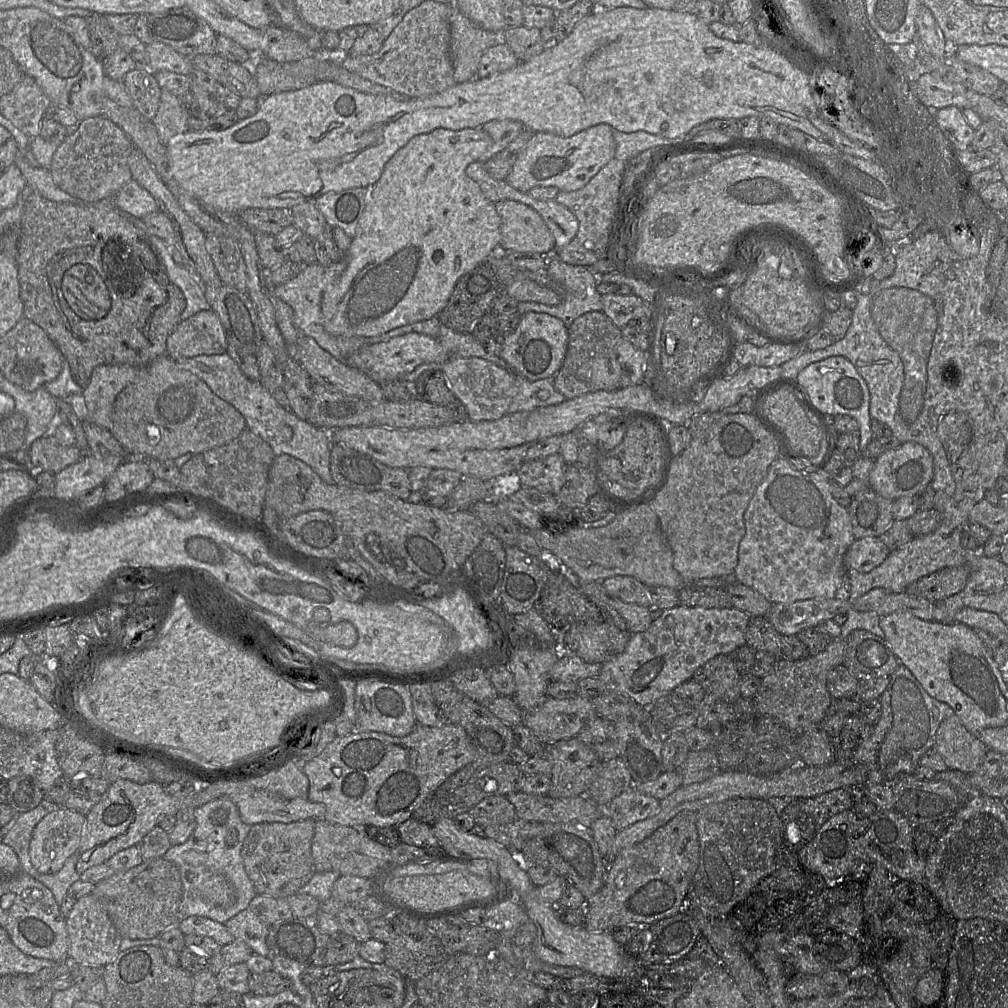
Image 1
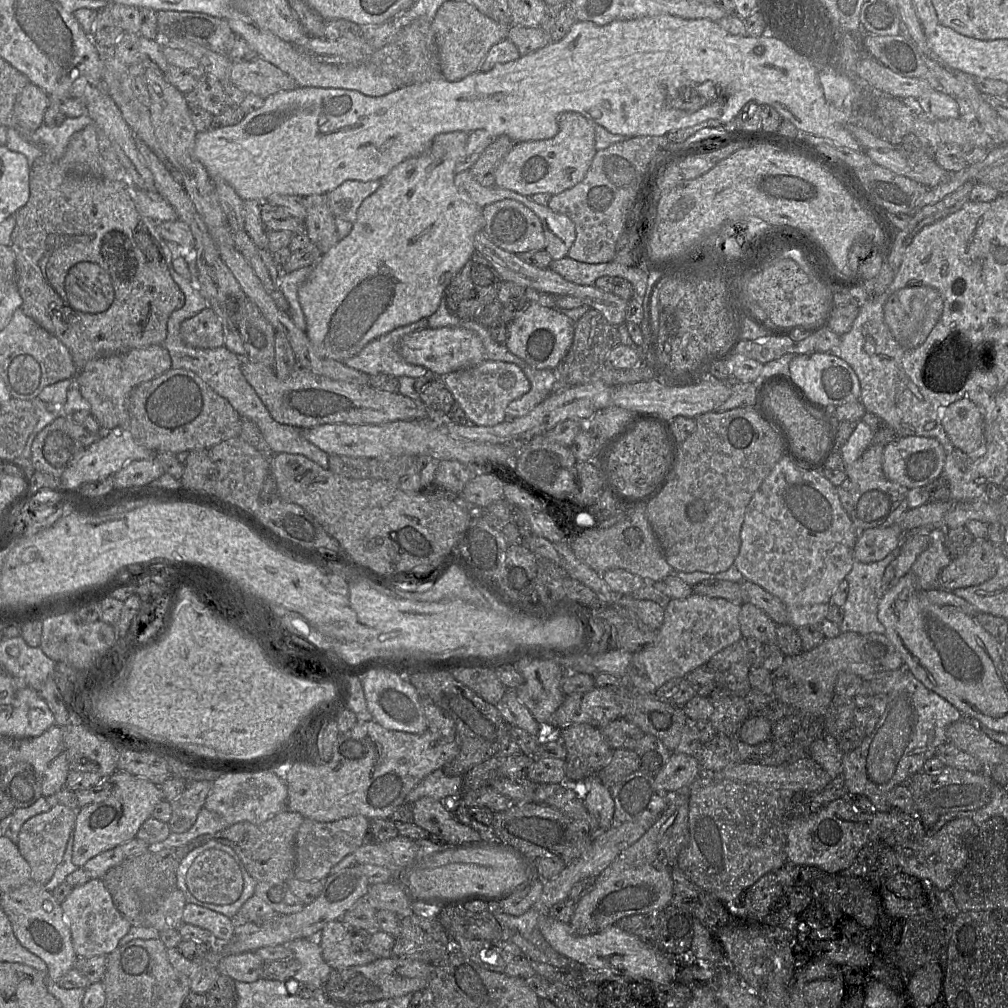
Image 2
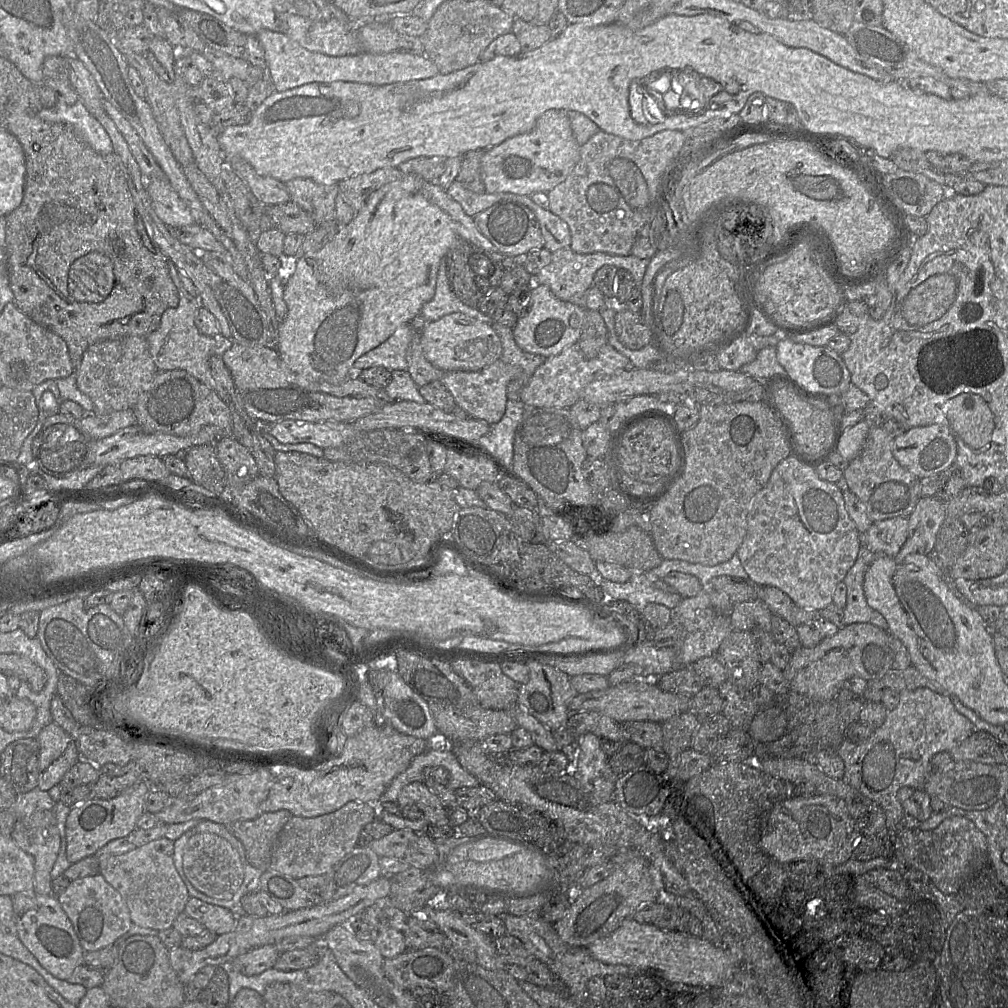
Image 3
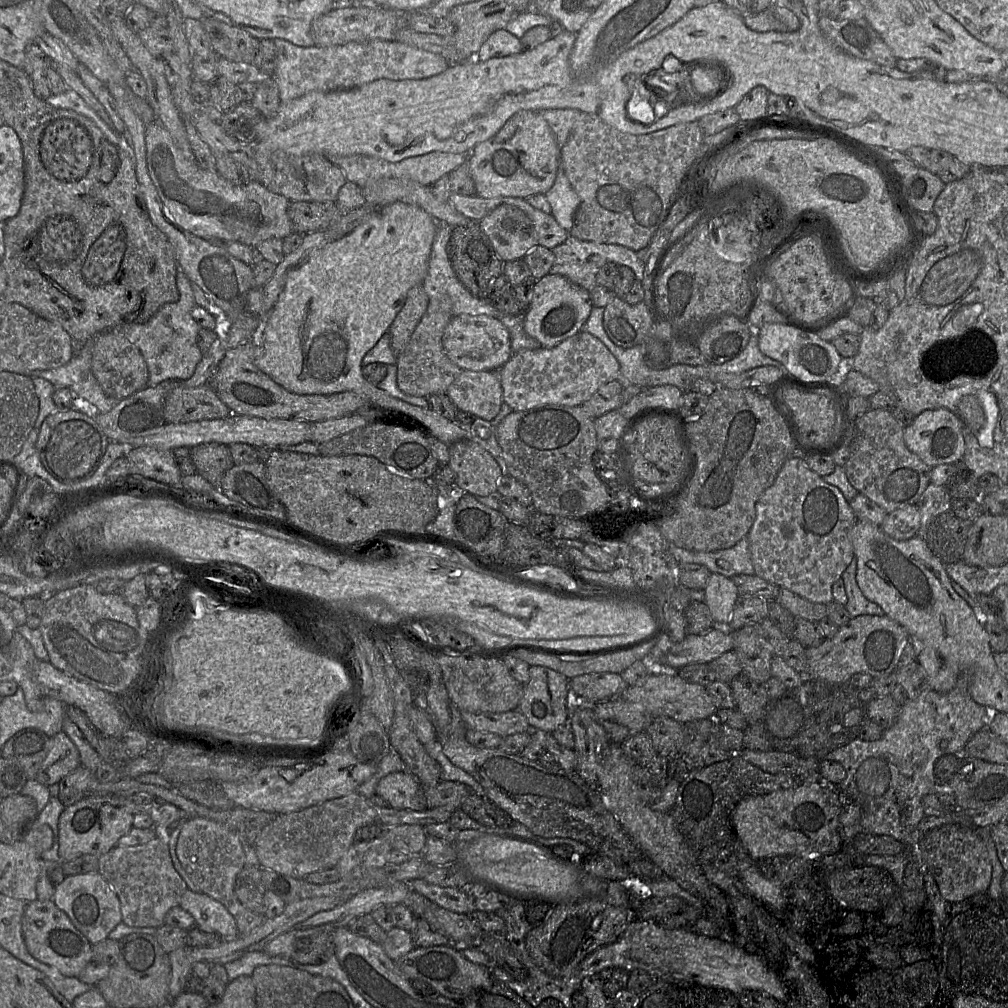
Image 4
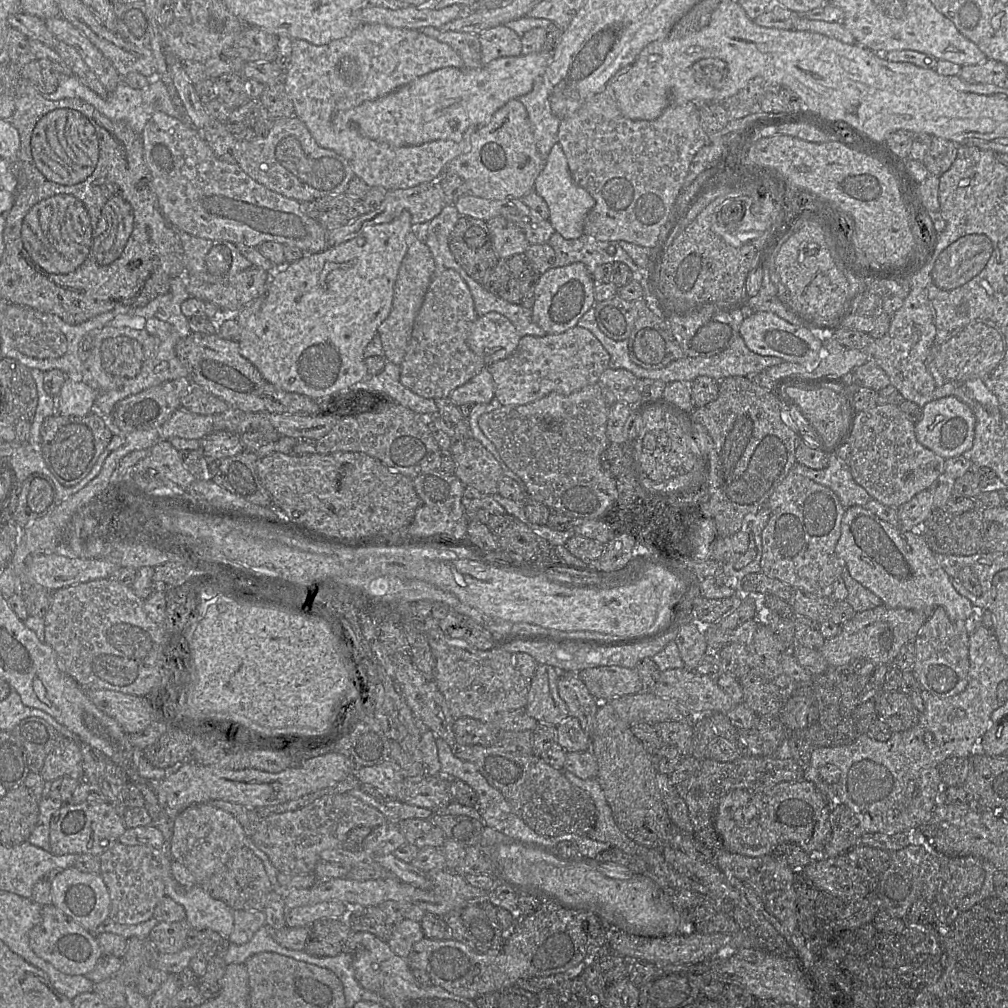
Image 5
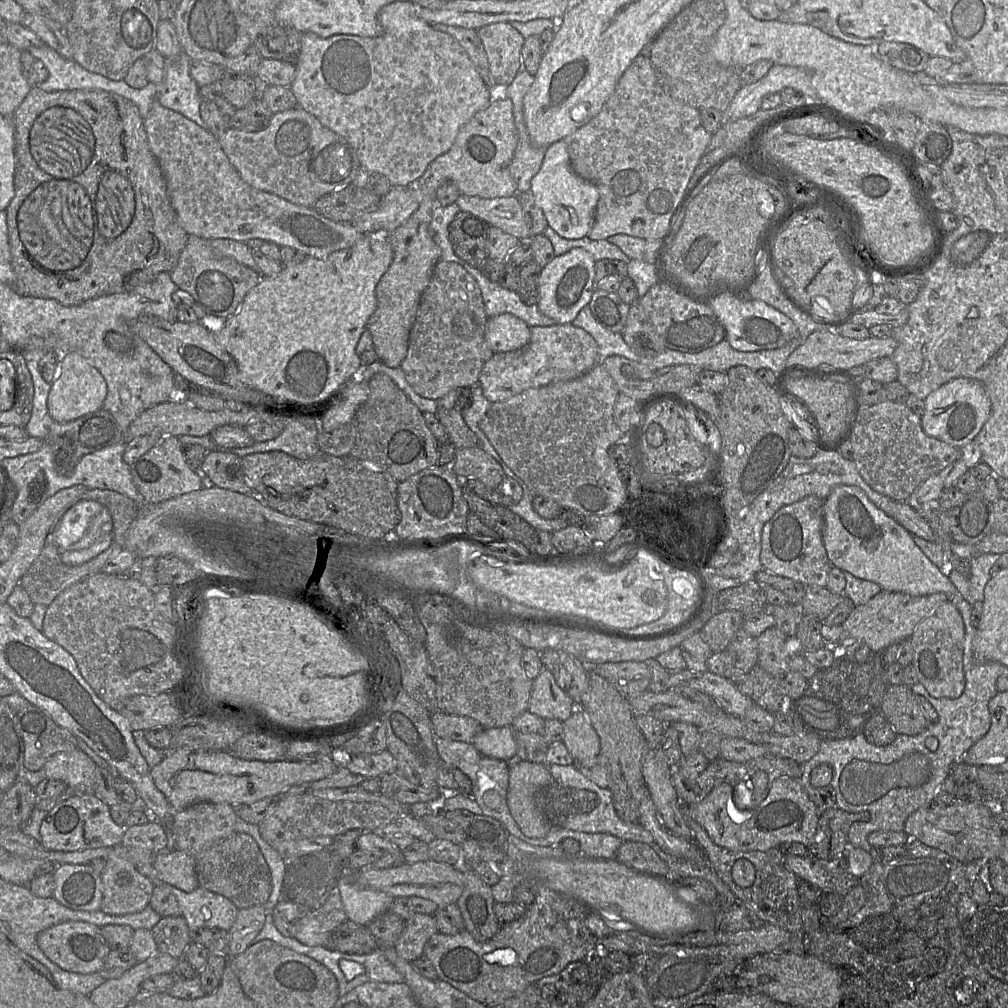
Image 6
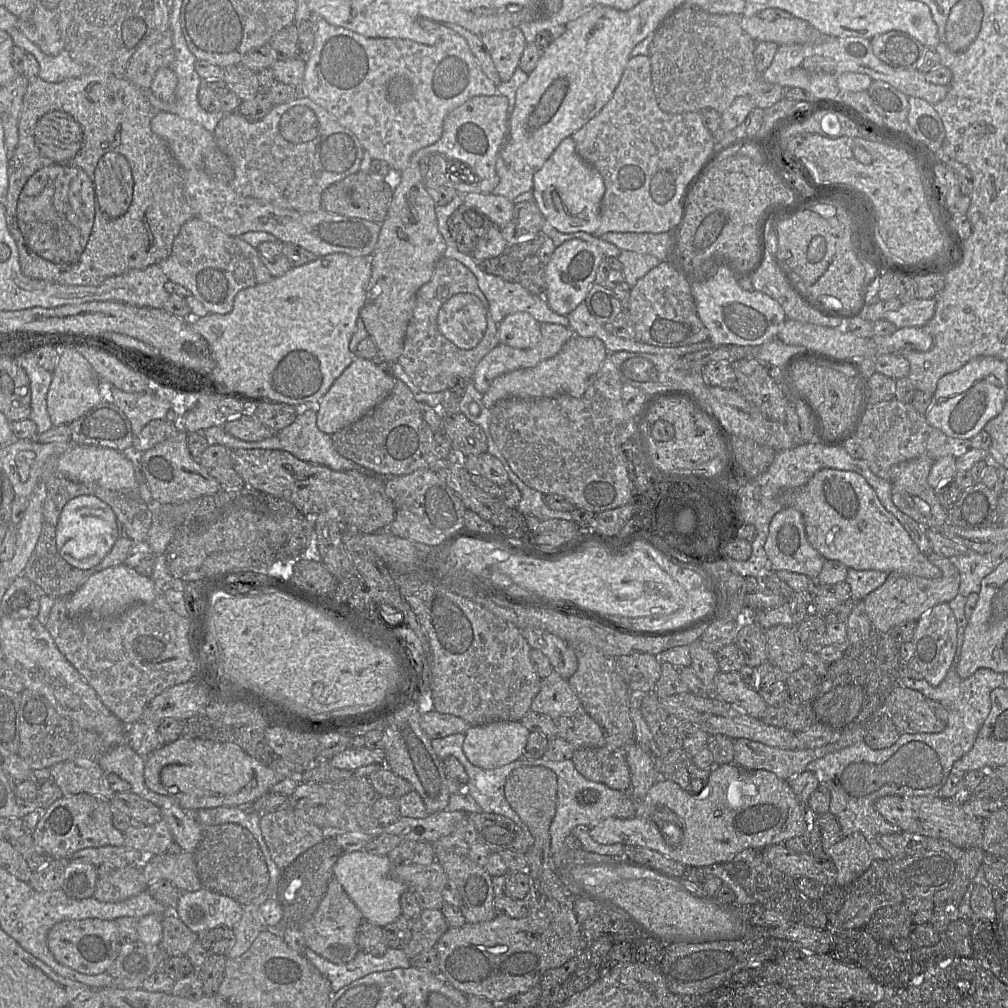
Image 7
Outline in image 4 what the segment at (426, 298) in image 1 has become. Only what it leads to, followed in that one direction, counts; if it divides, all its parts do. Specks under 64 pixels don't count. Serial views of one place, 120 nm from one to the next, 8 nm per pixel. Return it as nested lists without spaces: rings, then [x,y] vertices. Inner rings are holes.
[[[396,201],[376,208],[350,233],[316,251],[303,265],[287,274],[276,303],[253,333],[250,342],[255,345],[255,365],[289,392],[299,395],[355,392],[368,403],[422,421],[444,443],[461,436],[468,437],[468,430],[456,420],[449,420],[430,407],[422,408],[395,398],[368,382],[362,374],[365,354],[388,332],[408,291],[423,283],[436,230],[437,221],[424,209]]]

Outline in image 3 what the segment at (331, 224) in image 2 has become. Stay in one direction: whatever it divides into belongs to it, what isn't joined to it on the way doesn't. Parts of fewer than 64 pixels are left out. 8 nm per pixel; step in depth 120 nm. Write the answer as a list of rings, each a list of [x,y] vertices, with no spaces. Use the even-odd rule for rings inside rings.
[[[295,178],[285,185],[291,201],[304,209],[317,225],[335,219],[338,184],[323,185],[309,178]]]

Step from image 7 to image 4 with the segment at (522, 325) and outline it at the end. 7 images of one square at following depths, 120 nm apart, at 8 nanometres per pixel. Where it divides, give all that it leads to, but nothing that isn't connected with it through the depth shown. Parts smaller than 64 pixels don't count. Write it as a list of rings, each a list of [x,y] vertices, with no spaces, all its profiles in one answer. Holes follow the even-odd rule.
[[[488,315],[453,316],[444,330],[442,344],[449,359],[462,370],[499,370],[512,355],[508,329]]]

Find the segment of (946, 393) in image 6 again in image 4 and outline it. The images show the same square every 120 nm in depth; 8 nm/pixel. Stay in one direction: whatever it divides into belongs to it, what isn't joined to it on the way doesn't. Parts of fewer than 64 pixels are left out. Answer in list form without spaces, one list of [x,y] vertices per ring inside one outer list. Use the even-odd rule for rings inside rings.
[[[945,408],[925,410],[904,428],[904,442],[907,448],[932,468],[940,464],[954,464],[963,459],[965,442],[961,419]]]

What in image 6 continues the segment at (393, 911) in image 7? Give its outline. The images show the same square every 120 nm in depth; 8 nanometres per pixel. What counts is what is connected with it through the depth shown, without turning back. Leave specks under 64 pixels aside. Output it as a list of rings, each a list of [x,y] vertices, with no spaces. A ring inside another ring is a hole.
[[[346,873],[338,879],[337,887],[348,920],[362,926],[390,911],[395,899],[385,892],[360,887]]]

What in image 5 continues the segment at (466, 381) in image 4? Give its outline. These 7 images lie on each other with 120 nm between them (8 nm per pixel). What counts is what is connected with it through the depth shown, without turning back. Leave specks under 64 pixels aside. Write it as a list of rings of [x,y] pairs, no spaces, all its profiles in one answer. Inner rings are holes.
[[[484,367],[468,382],[455,388],[448,398],[457,406],[464,403],[489,403],[494,398],[492,374],[487,367]]]

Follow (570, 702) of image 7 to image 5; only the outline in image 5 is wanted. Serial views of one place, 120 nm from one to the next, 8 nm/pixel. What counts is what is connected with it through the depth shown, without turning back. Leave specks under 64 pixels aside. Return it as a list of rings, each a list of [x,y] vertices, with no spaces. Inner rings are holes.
[[[538,664],[525,706],[527,713],[538,723],[557,727],[570,717],[568,707],[559,695],[559,678],[560,672],[556,668]]]

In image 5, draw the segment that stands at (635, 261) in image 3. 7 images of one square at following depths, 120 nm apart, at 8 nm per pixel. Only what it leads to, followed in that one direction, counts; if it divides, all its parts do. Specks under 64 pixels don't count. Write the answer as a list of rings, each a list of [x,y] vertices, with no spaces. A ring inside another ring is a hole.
[[[554,232],[548,244],[555,251],[554,267],[563,267],[576,262],[583,263],[590,274],[602,264],[622,262],[633,273],[639,268],[619,245],[618,241],[598,241],[592,236],[582,235],[577,239],[565,239]]]

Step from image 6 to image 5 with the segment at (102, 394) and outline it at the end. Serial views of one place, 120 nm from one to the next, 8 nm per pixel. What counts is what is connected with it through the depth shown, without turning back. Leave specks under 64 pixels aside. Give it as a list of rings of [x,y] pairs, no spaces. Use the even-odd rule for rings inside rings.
[[[66,378],[56,397],[56,412],[63,416],[85,416],[94,411],[97,391],[83,381]]]

